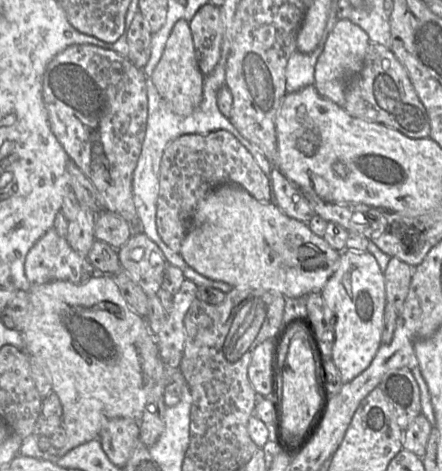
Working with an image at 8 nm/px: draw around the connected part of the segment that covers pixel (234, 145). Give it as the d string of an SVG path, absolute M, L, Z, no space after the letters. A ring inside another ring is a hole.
M228 131L185 134L169 143L160 164L156 227L171 250L180 253L198 202L211 189L226 183L242 186L261 203L273 202L273 189L268 177L249 151Z

